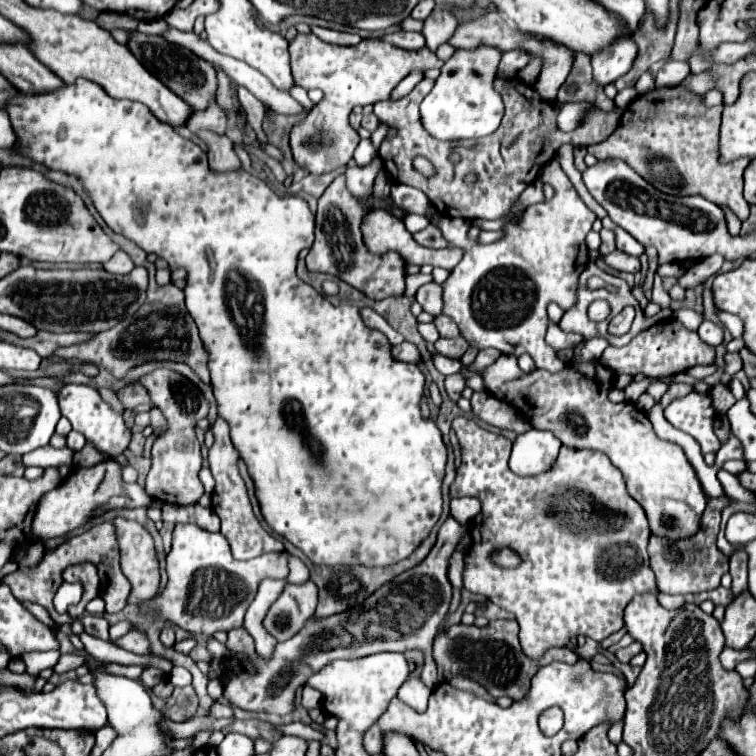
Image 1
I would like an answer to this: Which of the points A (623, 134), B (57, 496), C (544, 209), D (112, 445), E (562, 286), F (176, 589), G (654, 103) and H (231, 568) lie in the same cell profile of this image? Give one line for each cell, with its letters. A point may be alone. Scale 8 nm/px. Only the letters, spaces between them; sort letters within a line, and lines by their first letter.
A G
B
C E
D
F H

